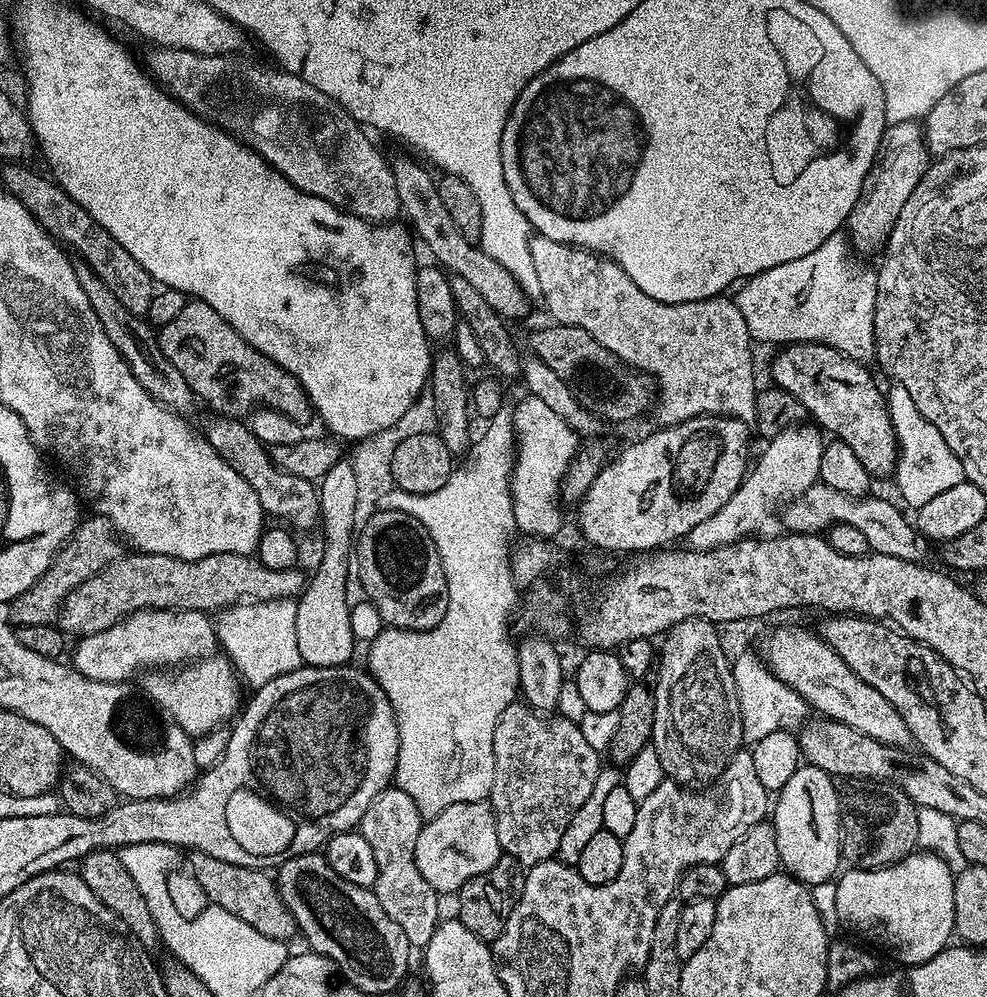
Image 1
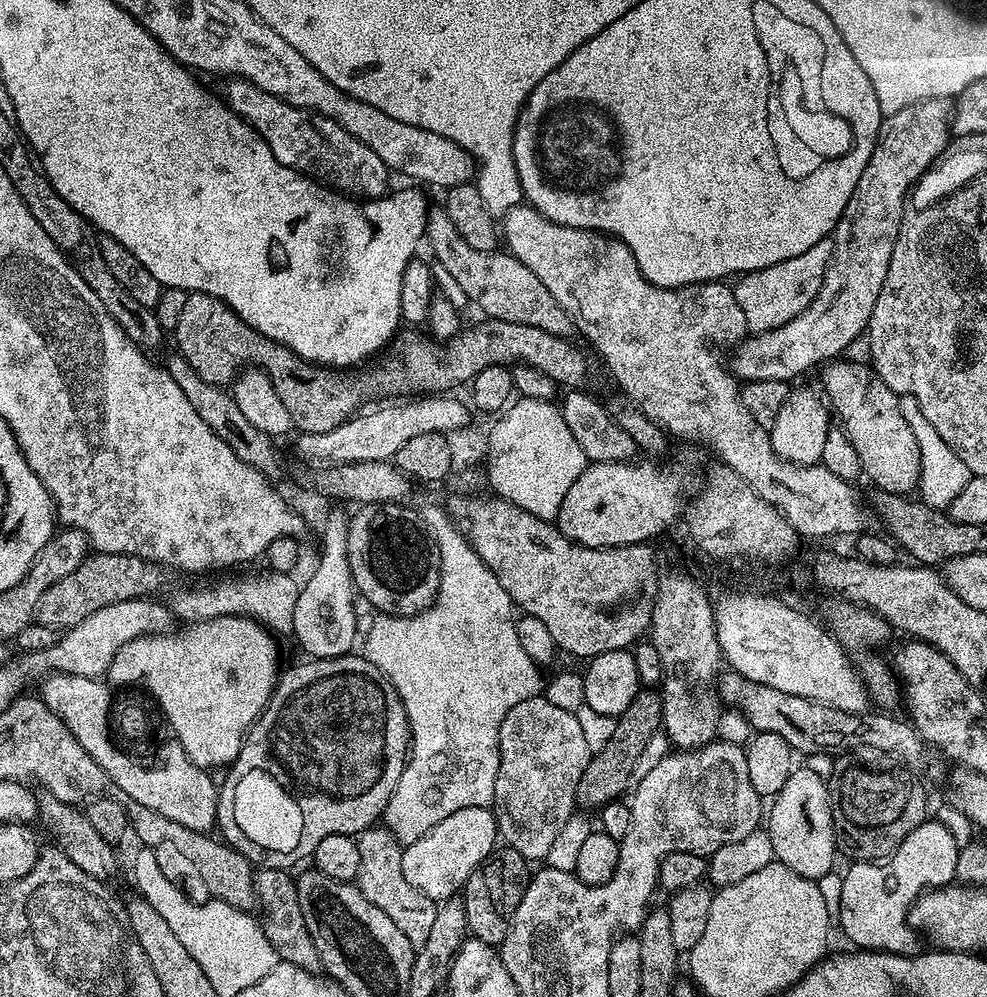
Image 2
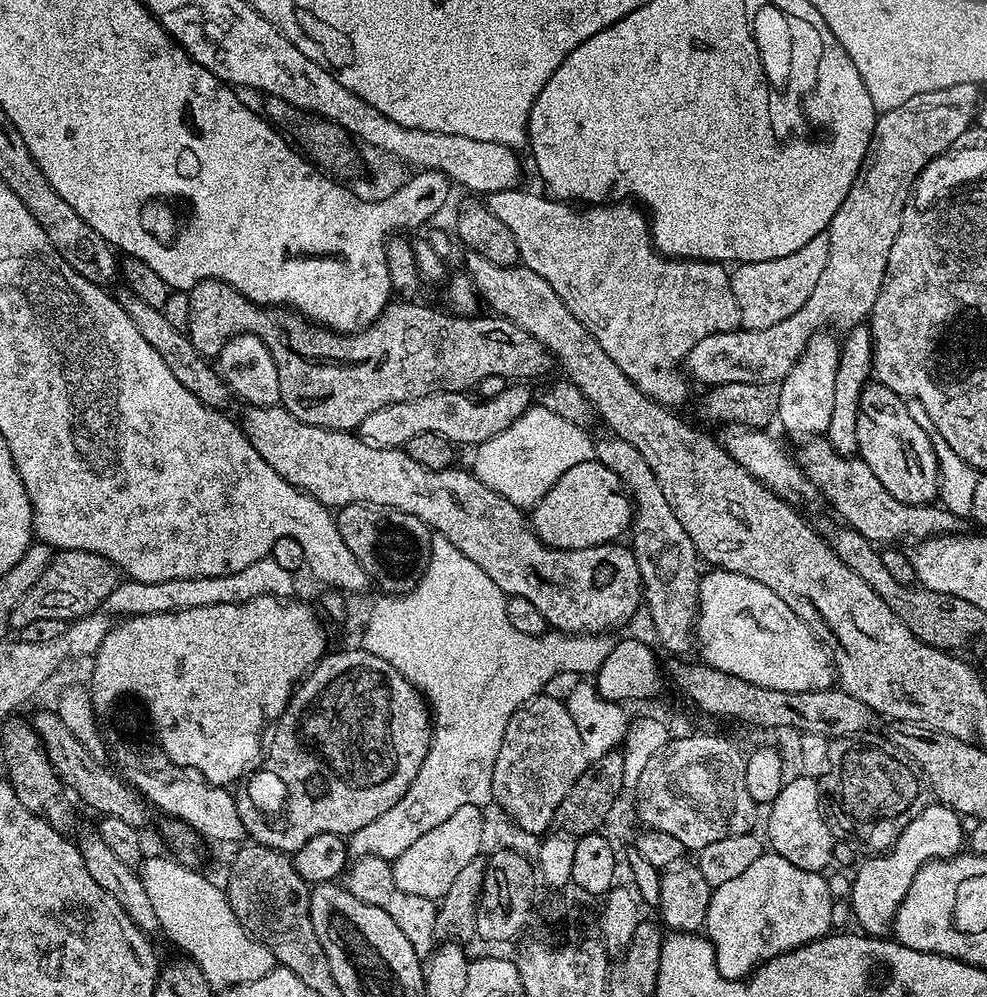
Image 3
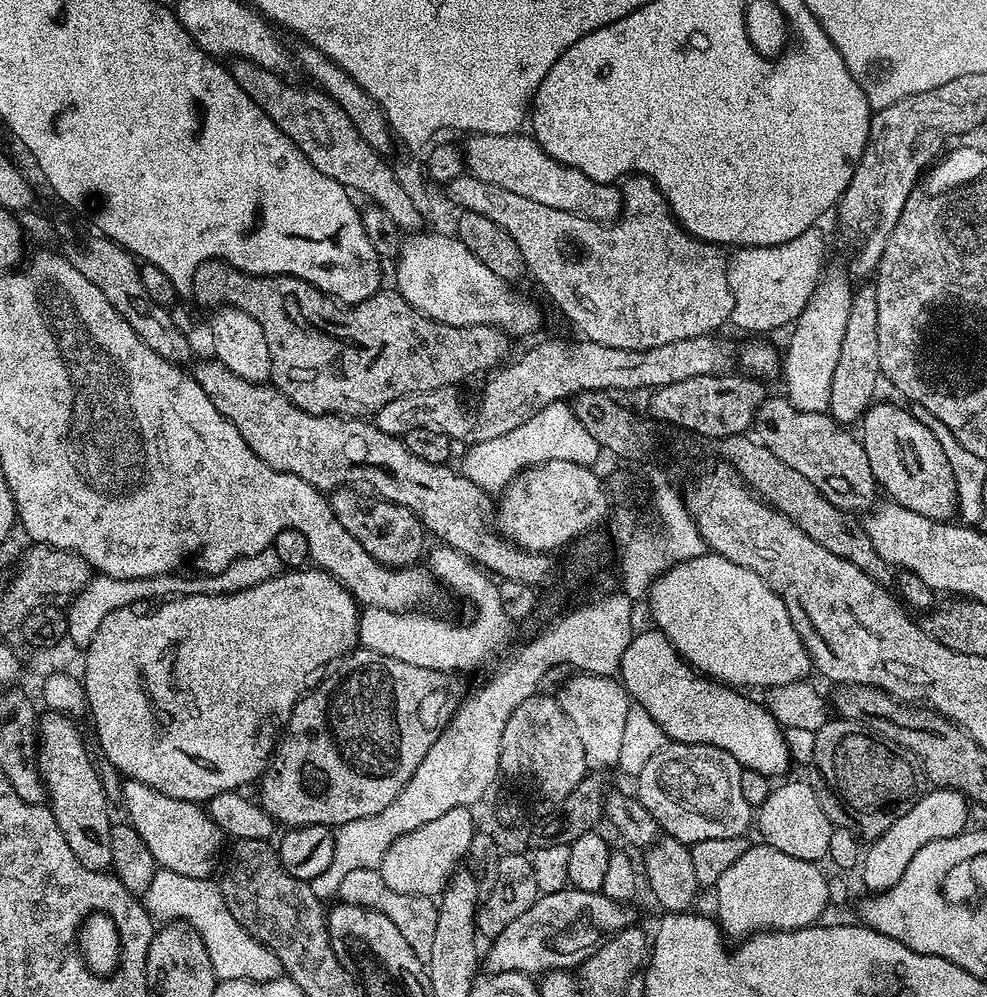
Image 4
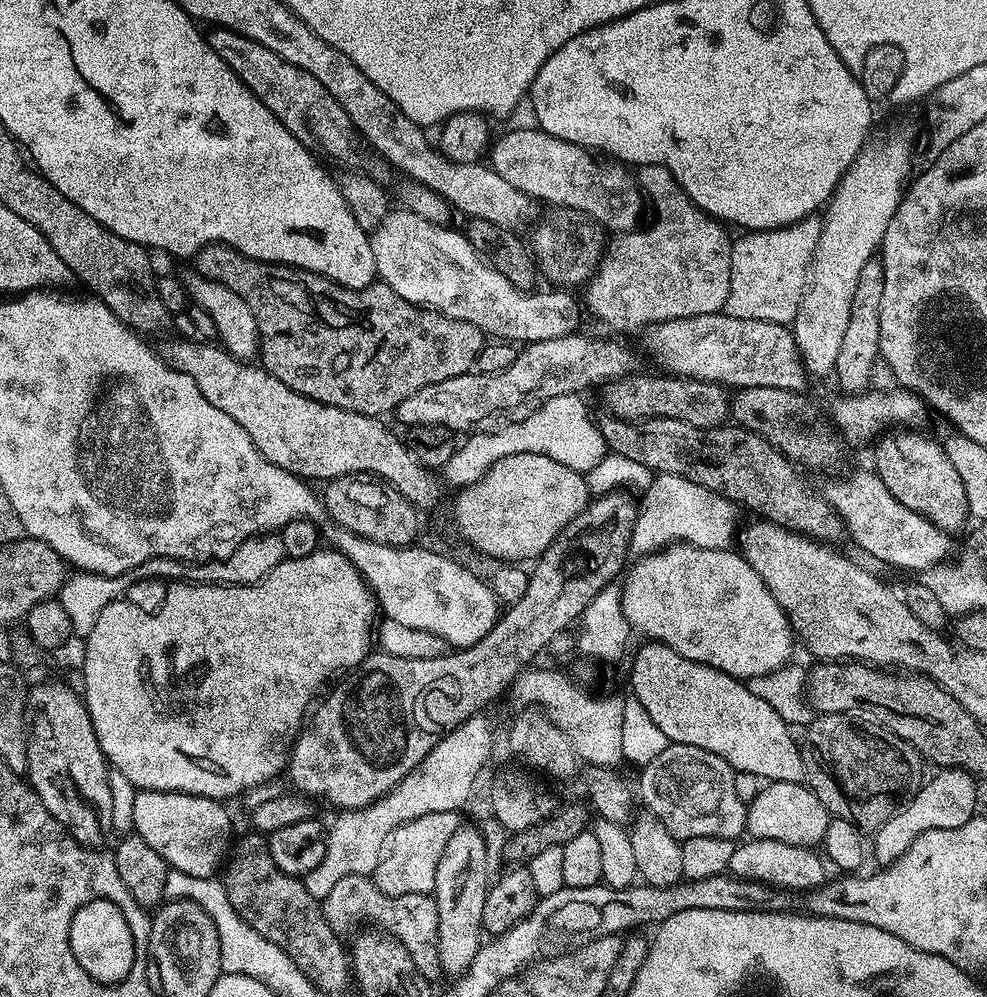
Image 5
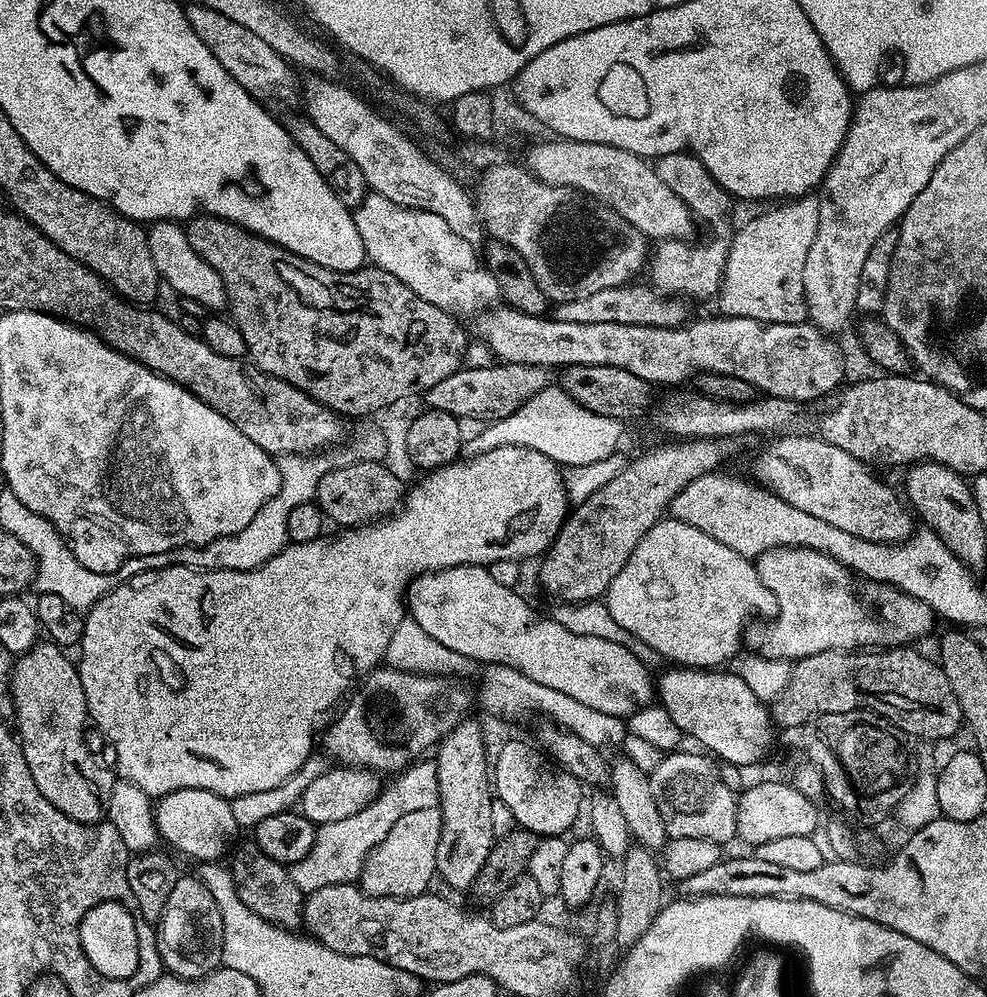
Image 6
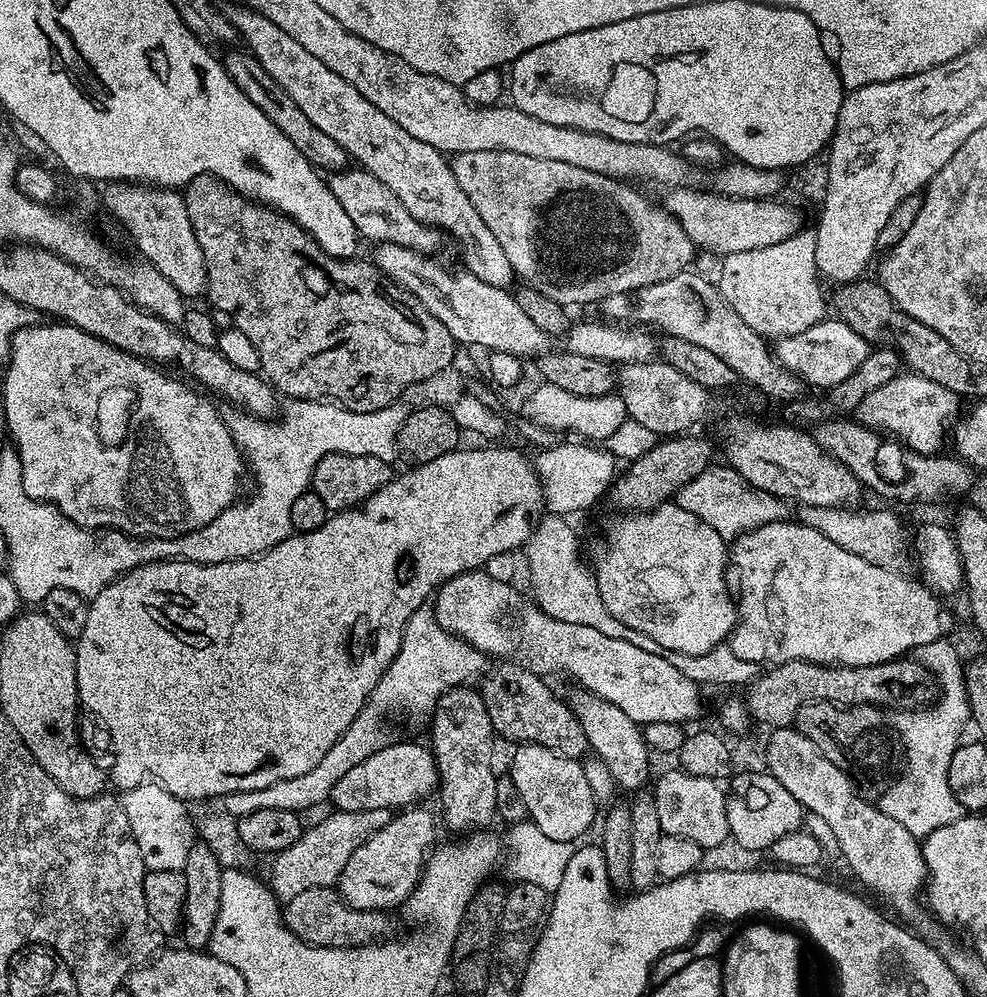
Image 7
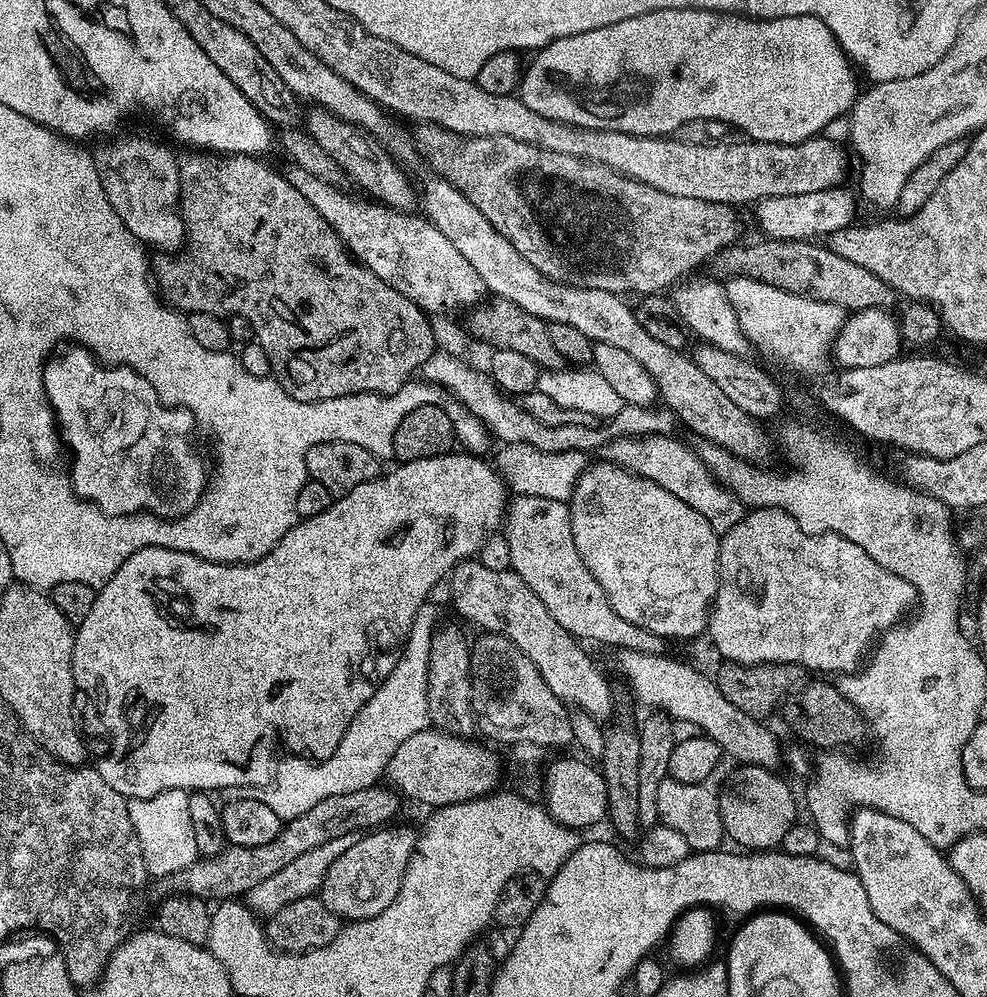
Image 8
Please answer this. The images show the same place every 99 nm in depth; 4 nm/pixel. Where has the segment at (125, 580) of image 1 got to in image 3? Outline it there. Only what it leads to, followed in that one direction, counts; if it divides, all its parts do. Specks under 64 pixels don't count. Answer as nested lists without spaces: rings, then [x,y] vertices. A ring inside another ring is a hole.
[[[73,548],[57,551],[42,578],[38,578],[38,582],[26,590],[26,598],[14,606],[10,614],[10,625],[19,630],[30,622],[38,622],[38,618],[58,618],[65,622],[79,620],[97,611],[110,590],[114,590],[121,580],[121,573],[105,556]]]

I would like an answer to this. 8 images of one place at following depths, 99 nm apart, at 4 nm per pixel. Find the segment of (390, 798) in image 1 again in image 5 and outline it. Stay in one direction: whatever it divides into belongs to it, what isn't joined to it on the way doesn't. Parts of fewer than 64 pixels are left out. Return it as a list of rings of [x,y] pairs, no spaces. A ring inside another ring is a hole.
[[[351,876],[333,886],[322,902],[322,909],[326,922],[338,937],[344,938],[359,924],[368,923],[373,929],[398,940],[412,955],[414,966],[422,975],[429,978],[441,975],[438,906],[431,895],[387,896],[378,890],[371,876]]]

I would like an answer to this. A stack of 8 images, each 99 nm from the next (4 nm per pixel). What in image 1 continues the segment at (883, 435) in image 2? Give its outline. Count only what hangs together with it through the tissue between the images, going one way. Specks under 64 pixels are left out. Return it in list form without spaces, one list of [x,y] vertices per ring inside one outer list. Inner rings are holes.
[[[790,344],[777,352],[780,353],[772,360],[771,383],[794,394],[805,413],[813,416],[811,419],[825,433],[832,432],[828,434],[846,442],[846,446],[854,450],[858,462],[862,462],[874,478],[891,477],[896,470],[898,455],[896,435],[890,422],[885,393],[882,388],[880,392],[875,378],[864,369],[867,367],[828,344]]]

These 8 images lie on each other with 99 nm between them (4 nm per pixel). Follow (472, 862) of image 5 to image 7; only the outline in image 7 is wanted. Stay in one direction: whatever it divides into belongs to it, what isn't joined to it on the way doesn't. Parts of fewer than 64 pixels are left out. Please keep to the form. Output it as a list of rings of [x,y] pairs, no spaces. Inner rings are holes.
[[[472,686],[450,688],[431,713],[432,741],[430,747],[440,771],[438,797],[444,807],[444,820],[452,832],[471,834],[489,827],[492,815],[498,810],[498,772],[492,769],[492,740],[494,733],[486,702]]]

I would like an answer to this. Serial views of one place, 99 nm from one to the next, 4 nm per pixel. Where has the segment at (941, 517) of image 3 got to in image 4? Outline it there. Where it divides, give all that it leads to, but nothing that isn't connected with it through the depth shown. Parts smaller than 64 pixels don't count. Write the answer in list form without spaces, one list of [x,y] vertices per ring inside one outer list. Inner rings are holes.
[[[783,395],[764,399],[754,421],[755,439],[765,444],[774,458],[782,458],[786,466],[814,482],[826,502],[834,502],[843,512],[864,514],[877,503],[878,485],[863,443],[848,432],[851,431],[837,424],[828,412],[798,410]]]

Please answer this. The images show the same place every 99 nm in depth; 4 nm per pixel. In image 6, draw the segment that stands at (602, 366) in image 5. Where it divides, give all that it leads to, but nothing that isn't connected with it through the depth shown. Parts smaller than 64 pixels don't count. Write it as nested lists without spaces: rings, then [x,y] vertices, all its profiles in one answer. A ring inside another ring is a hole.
[[[491,362],[485,368],[461,367],[460,371],[450,374],[450,378],[442,378],[438,386],[428,389],[426,399],[427,407],[437,412],[449,412],[454,417],[478,418],[485,422],[501,420],[518,406],[525,404],[534,394],[549,387],[549,369],[526,364],[506,364]]]

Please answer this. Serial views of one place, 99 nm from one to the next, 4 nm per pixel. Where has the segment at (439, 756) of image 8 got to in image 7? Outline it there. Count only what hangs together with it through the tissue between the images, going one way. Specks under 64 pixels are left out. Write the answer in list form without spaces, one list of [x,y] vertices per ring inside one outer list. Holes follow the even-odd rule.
[[[389,742],[389,744],[384,747],[378,749],[377,752],[372,754],[370,758],[363,760],[358,764],[358,766],[354,766],[354,770],[348,770],[346,774],[342,776],[338,780],[335,786],[332,787],[330,793],[331,803],[336,803],[335,807],[339,809],[341,812],[361,812],[362,810],[400,810],[405,806],[415,805],[417,802],[424,802],[428,795],[435,793],[437,791],[438,785],[440,783],[440,771],[436,768],[436,757],[432,754],[431,747],[425,746],[424,748],[420,744],[396,744],[396,742]]]

